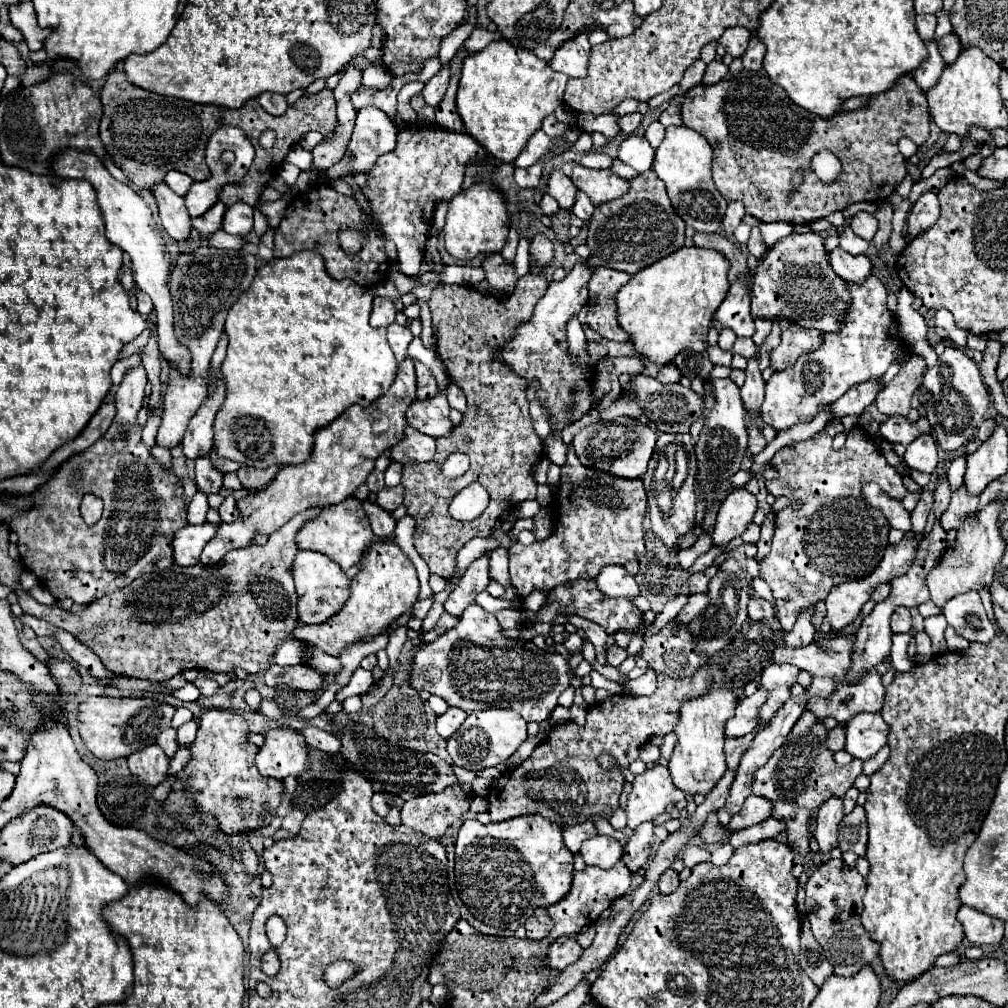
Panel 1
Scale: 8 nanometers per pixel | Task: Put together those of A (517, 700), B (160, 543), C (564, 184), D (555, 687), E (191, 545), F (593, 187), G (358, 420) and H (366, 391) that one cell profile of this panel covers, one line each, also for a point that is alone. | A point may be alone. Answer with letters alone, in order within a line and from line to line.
A D
B
C
E
F
G
H

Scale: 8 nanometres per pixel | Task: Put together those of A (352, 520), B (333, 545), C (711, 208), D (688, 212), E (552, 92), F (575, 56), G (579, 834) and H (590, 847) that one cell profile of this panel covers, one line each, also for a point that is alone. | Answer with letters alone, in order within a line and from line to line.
A B
C D
E
F
G
H

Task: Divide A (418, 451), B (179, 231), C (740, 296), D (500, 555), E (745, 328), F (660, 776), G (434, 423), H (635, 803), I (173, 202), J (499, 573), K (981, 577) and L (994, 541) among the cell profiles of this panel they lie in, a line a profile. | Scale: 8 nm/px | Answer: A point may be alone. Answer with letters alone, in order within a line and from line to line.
A
B I
C E
D J
F H
G
K L

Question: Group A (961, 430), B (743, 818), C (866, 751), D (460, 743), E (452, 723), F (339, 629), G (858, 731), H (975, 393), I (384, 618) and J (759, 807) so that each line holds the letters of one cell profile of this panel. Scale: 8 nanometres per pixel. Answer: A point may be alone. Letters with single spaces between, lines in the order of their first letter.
A H
B J
C G
D
E
F I

